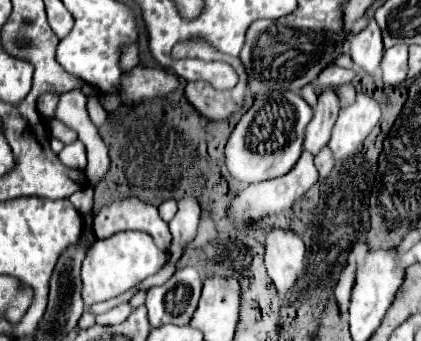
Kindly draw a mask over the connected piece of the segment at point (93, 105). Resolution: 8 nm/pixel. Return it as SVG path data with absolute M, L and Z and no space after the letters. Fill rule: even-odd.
M89 96L89 100L87 100L87 110L89 110L89 118L91 118L91 122L93 122L95 126L101 126L101 124L105 122L107 112L105 112L105 108L99 104L99 100L95 100L95 96Z

